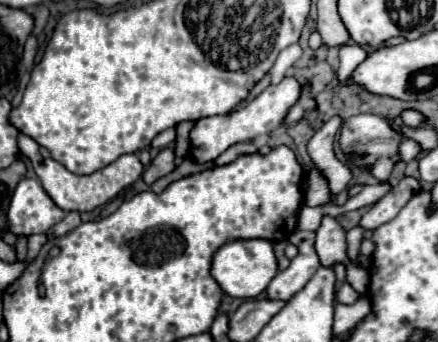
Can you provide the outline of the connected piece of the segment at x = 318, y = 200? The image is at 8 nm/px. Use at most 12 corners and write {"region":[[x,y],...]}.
{"region":[[317,166],[309,170],[307,206],[335,202],[329,180]]}

